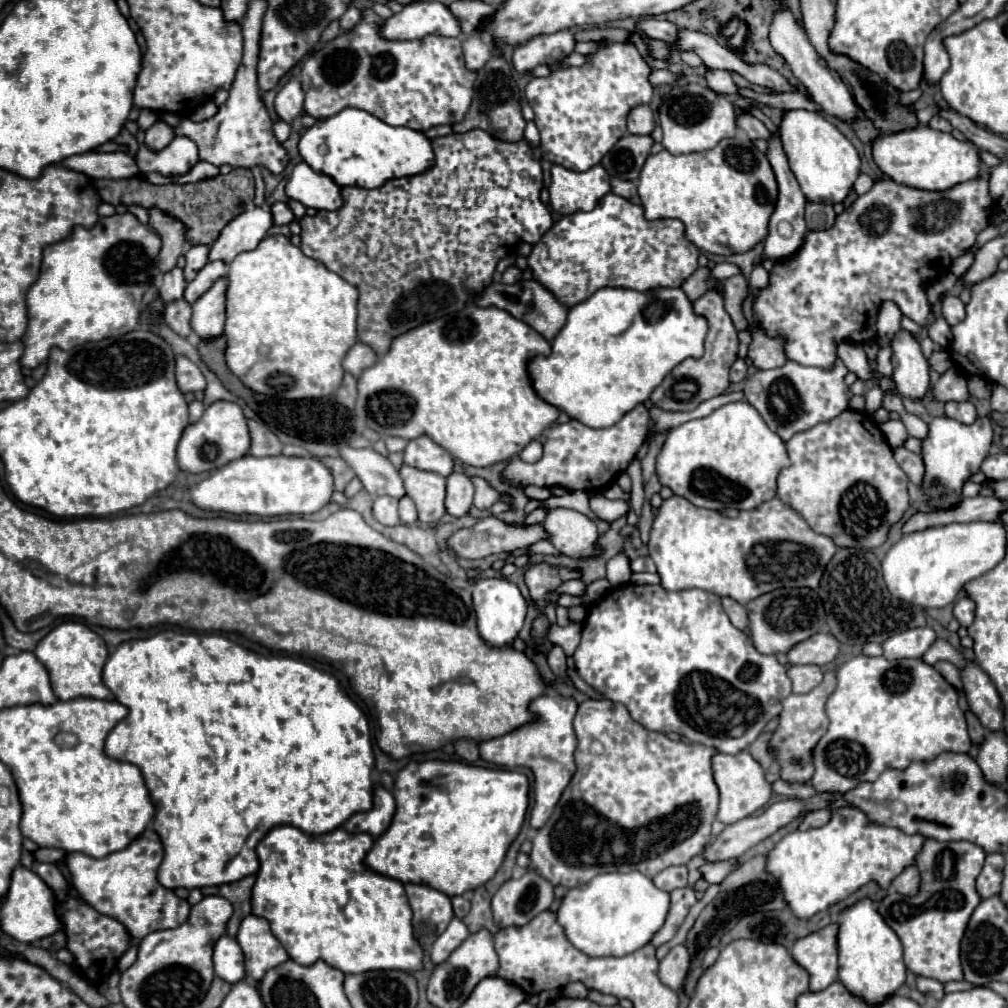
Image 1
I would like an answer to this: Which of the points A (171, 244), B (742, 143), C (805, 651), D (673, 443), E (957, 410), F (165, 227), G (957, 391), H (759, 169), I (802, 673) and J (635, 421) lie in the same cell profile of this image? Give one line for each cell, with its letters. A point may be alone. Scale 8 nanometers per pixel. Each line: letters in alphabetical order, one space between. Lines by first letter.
A F
B H
C
D
E
G
I
J

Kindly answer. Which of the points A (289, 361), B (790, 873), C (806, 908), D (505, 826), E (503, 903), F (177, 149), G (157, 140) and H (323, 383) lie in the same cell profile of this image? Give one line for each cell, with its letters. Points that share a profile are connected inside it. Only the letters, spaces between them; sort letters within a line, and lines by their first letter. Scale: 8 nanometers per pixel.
A H
B C
D
E
F
G

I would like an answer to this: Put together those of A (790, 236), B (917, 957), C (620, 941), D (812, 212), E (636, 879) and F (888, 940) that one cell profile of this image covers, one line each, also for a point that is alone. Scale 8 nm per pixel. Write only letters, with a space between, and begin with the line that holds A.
A
B
C E
D
F

